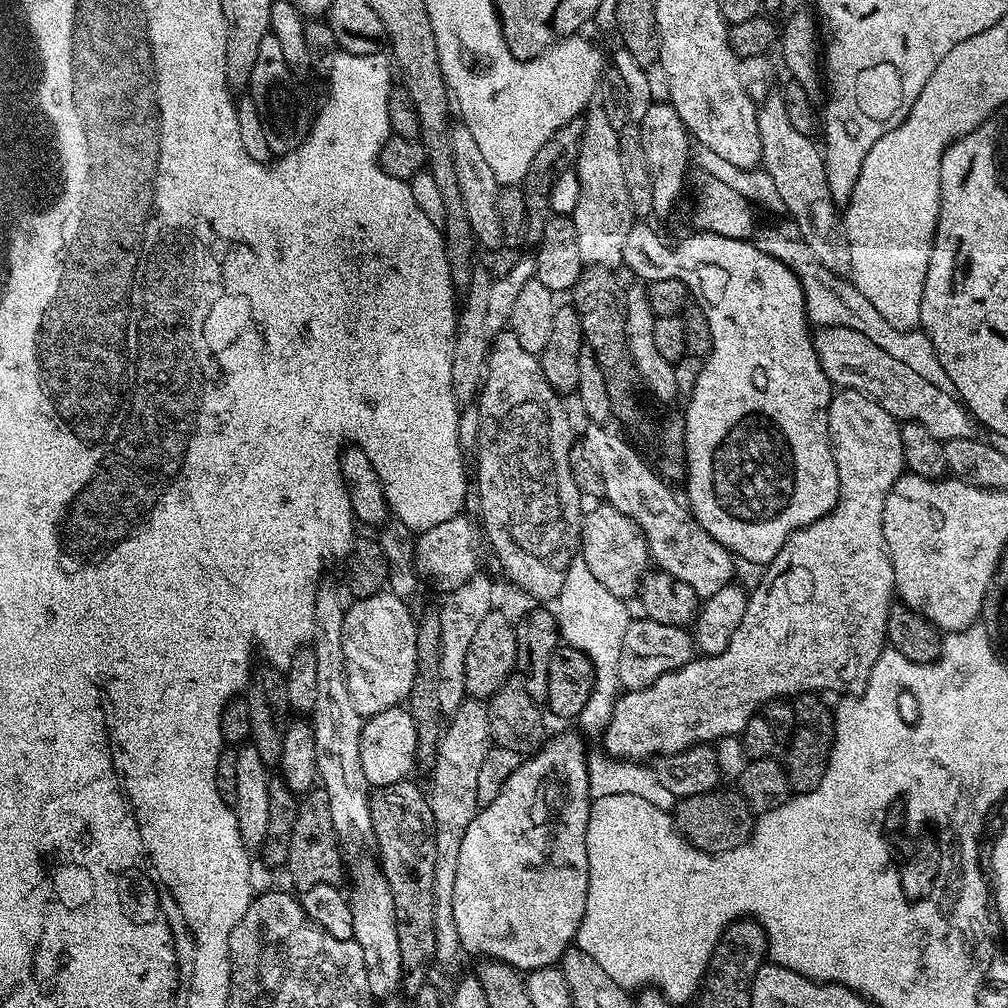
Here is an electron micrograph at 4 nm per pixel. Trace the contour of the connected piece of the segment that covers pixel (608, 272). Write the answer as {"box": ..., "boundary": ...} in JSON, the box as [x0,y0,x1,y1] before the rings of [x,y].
{"box":[570,267,686,481],"boundary":[[[589,267],[578,278],[570,293],[570,303],[582,322],[582,334],[585,345],[594,354],[602,374],[606,378],[606,390],[610,393],[610,406],[613,417],[621,420],[628,428],[633,428],[646,443],[652,444],[656,455],[654,467],[665,481],[683,481],[686,476],[684,463],[684,417],[679,411],[668,412],[655,420],[644,413],[642,405],[636,401],[638,377],[636,367],[632,365],[632,356],[628,353],[628,335],[626,334],[626,288],[620,285],[617,273],[610,268]]]}

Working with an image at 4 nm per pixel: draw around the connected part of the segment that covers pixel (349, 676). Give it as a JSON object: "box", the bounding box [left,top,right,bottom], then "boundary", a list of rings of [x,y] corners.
{"box":[342,591,418,718],"boundary":[[[382,591],[361,600],[353,599],[347,605],[342,622],[342,658],[346,670],[346,682],[350,686],[350,702],[362,718],[379,711],[403,705],[414,686],[414,674],[418,666],[418,642],[416,641],[417,617],[412,617],[409,605],[390,591]]]}

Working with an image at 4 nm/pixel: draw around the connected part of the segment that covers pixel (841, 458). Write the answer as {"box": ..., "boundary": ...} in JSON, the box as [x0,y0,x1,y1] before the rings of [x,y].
{"box":[602,388,906,762],"boundary":[[[846,388],[833,395],[828,407],[828,441],[832,444],[832,453],[834,454],[834,462],[838,466],[838,480],[840,481],[840,497],[835,508],[827,516],[823,516],[821,520],[815,520],[810,526],[799,528],[793,536],[789,536],[782,546],[782,550],[778,550],[778,554],[763,569],[764,577],[761,578],[760,585],[756,589],[751,589],[748,605],[742,614],[742,622],[738,626],[738,630],[734,630],[734,634],[722,654],[717,656],[701,655],[688,664],[683,664],[676,672],[662,674],[662,678],[658,678],[650,686],[633,688],[617,696],[614,712],[602,737],[603,751],[607,752],[609,756],[625,760],[648,762],[653,758],[663,758],[672,756],[676,752],[684,752],[687,748],[708,746],[727,736],[739,736],[744,731],[745,726],[752,721],[752,717],[757,715],[763,709],[764,704],[771,700],[795,698],[805,694],[828,694],[824,692],[859,693],[870,678],[870,670],[874,666],[874,662],[878,662],[878,658],[886,647],[888,609],[894,603],[894,574],[892,573],[892,563],[888,557],[886,538],[880,529],[880,515],[884,509],[886,494],[892,489],[898,477],[905,475],[906,472],[900,430],[901,425],[896,417],[891,416],[883,406],[874,402],[866,394],[853,388]]]}

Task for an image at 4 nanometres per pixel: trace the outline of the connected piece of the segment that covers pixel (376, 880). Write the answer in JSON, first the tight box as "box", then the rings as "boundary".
{"box":[350,860,405,997],"boundary":[[[364,860],[356,869],[351,869],[352,892],[350,903],[354,920],[352,939],[362,946],[362,959],[366,962],[366,978],[370,982],[373,997],[392,996],[400,988],[400,979],[405,979],[402,970],[402,950],[398,946],[398,926],[394,918],[394,898],[384,873]]]}

